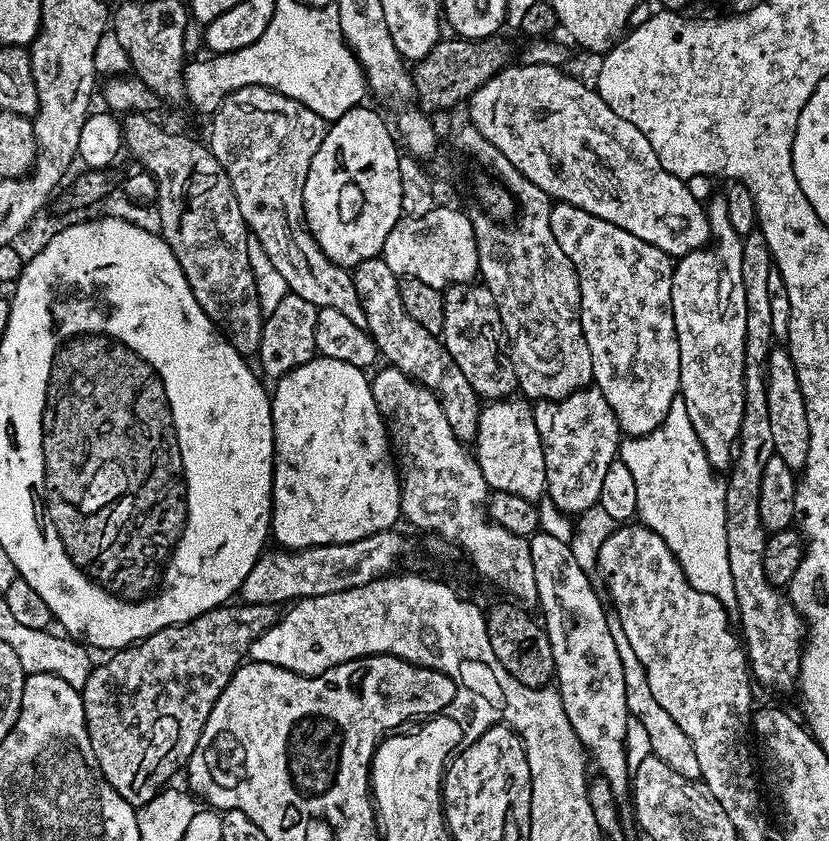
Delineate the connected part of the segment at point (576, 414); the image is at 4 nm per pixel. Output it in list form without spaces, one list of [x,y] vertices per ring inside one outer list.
[[[589,386],[541,408],[535,418],[546,458],[547,499],[573,514],[597,507],[607,468],[617,459],[622,443],[620,423],[610,402],[599,388]]]

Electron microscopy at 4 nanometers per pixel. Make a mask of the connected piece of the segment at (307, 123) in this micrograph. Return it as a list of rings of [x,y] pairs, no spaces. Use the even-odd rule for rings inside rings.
[[[251,84],[249,88],[238,88],[235,92],[231,92],[220,103],[219,108],[211,113],[210,120],[212,120],[212,137],[207,137],[206,143],[212,149],[214,158],[218,158],[218,162],[226,170],[226,174],[230,178],[230,186],[234,186],[234,194],[238,198],[238,210],[242,210],[242,218],[248,226],[249,233],[258,242],[262,242],[262,250],[266,250],[266,258],[270,258],[270,262],[274,262],[274,270],[278,270],[278,274],[282,274],[282,278],[286,278],[286,286],[289,293],[298,298],[306,298],[306,302],[313,304],[317,310],[322,308],[342,310],[342,314],[346,314],[346,318],[350,318],[350,322],[354,322],[359,328],[367,329],[368,319],[364,317],[364,305],[356,289],[355,279],[350,275],[349,269],[342,268],[339,264],[333,264],[328,259],[328,255],[320,249],[316,244],[316,239],[308,231],[308,226],[304,219],[304,187],[306,186],[306,178],[308,177],[308,167],[318,150],[318,146],[322,146],[322,142],[326,139],[326,131],[324,132],[326,121],[314,110],[307,108],[305,104],[300,104],[296,100],[290,100],[287,96],[281,94],[281,92],[277,92],[271,88],[262,88],[258,84]]]

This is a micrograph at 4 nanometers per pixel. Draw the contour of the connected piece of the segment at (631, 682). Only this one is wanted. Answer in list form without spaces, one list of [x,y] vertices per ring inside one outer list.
[[[609,615],[608,625],[610,634],[614,634],[614,646],[618,646],[618,658],[622,658],[622,674],[626,678],[628,711],[635,720],[642,722],[642,726],[646,726],[646,734],[650,734],[652,755],[662,758],[662,762],[666,762],[666,766],[670,766],[670,770],[682,774],[682,778],[699,781],[698,754],[694,754],[694,746],[690,742],[690,738],[686,738],[686,734],[682,734],[682,730],[676,725],[674,718],[670,718],[670,714],[666,714],[666,710],[662,710],[662,706],[658,706],[658,702],[650,694],[644,667],[642,662],[638,662],[638,654],[634,654],[634,646],[630,646],[630,642],[626,638],[626,630],[622,630],[619,616]]]

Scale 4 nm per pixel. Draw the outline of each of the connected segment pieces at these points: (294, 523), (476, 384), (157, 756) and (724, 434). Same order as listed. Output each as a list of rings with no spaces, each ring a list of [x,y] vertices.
[[[317,355],[310,363],[279,377],[275,384],[276,392],[274,388],[270,396],[274,445],[271,539],[277,540],[281,549],[295,550],[315,544],[349,544],[375,532],[389,531],[402,516],[398,468],[365,369]]]
[[[457,283],[444,292],[442,347],[456,363],[458,370],[466,374],[477,397],[496,402],[511,397],[517,391],[512,358],[506,351],[504,323],[499,317],[492,293],[483,283]]]
[[[229,602],[219,608],[215,608],[212,612],[202,614],[198,618],[187,620],[184,624],[166,626],[162,630],[150,634],[145,640],[141,640],[127,648],[113,651],[111,655],[109,655],[112,657],[110,657],[105,664],[97,663],[95,667],[93,667],[91,674],[86,678],[84,687],[80,692],[80,697],[84,703],[84,726],[88,731],[86,744],[90,749],[91,759],[94,761],[95,767],[98,769],[99,775],[102,777],[104,783],[109,784],[123,800],[137,810],[151,802],[159,792],[165,791],[167,784],[164,783],[166,783],[179,768],[181,771],[181,769],[187,765],[188,759],[192,757],[194,746],[198,746],[198,738],[206,726],[206,718],[210,718],[210,710],[214,710],[214,702],[218,702],[222,690],[228,685],[230,678],[236,673],[236,669],[239,668],[241,664],[245,663],[246,657],[249,655],[251,646],[255,640],[258,639],[269,626],[275,624],[277,619],[277,605]]]
[[[727,199],[707,201],[707,231],[712,232],[712,248],[689,250],[675,261],[672,270],[672,317],[680,351],[679,399],[684,401],[690,426],[698,434],[704,453],[713,469],[731,469],[738,452],[742,414],[744,413],[744,347],[746,346],[746,286],[742,286],[742,236],[730,222]]]

